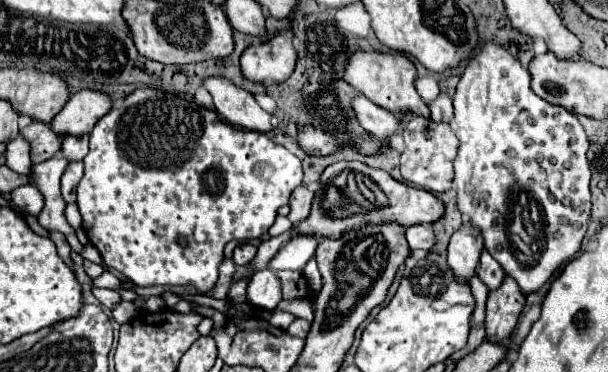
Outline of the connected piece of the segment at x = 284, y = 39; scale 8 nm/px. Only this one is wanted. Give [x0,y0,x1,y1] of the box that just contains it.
[241,30,295,82]

